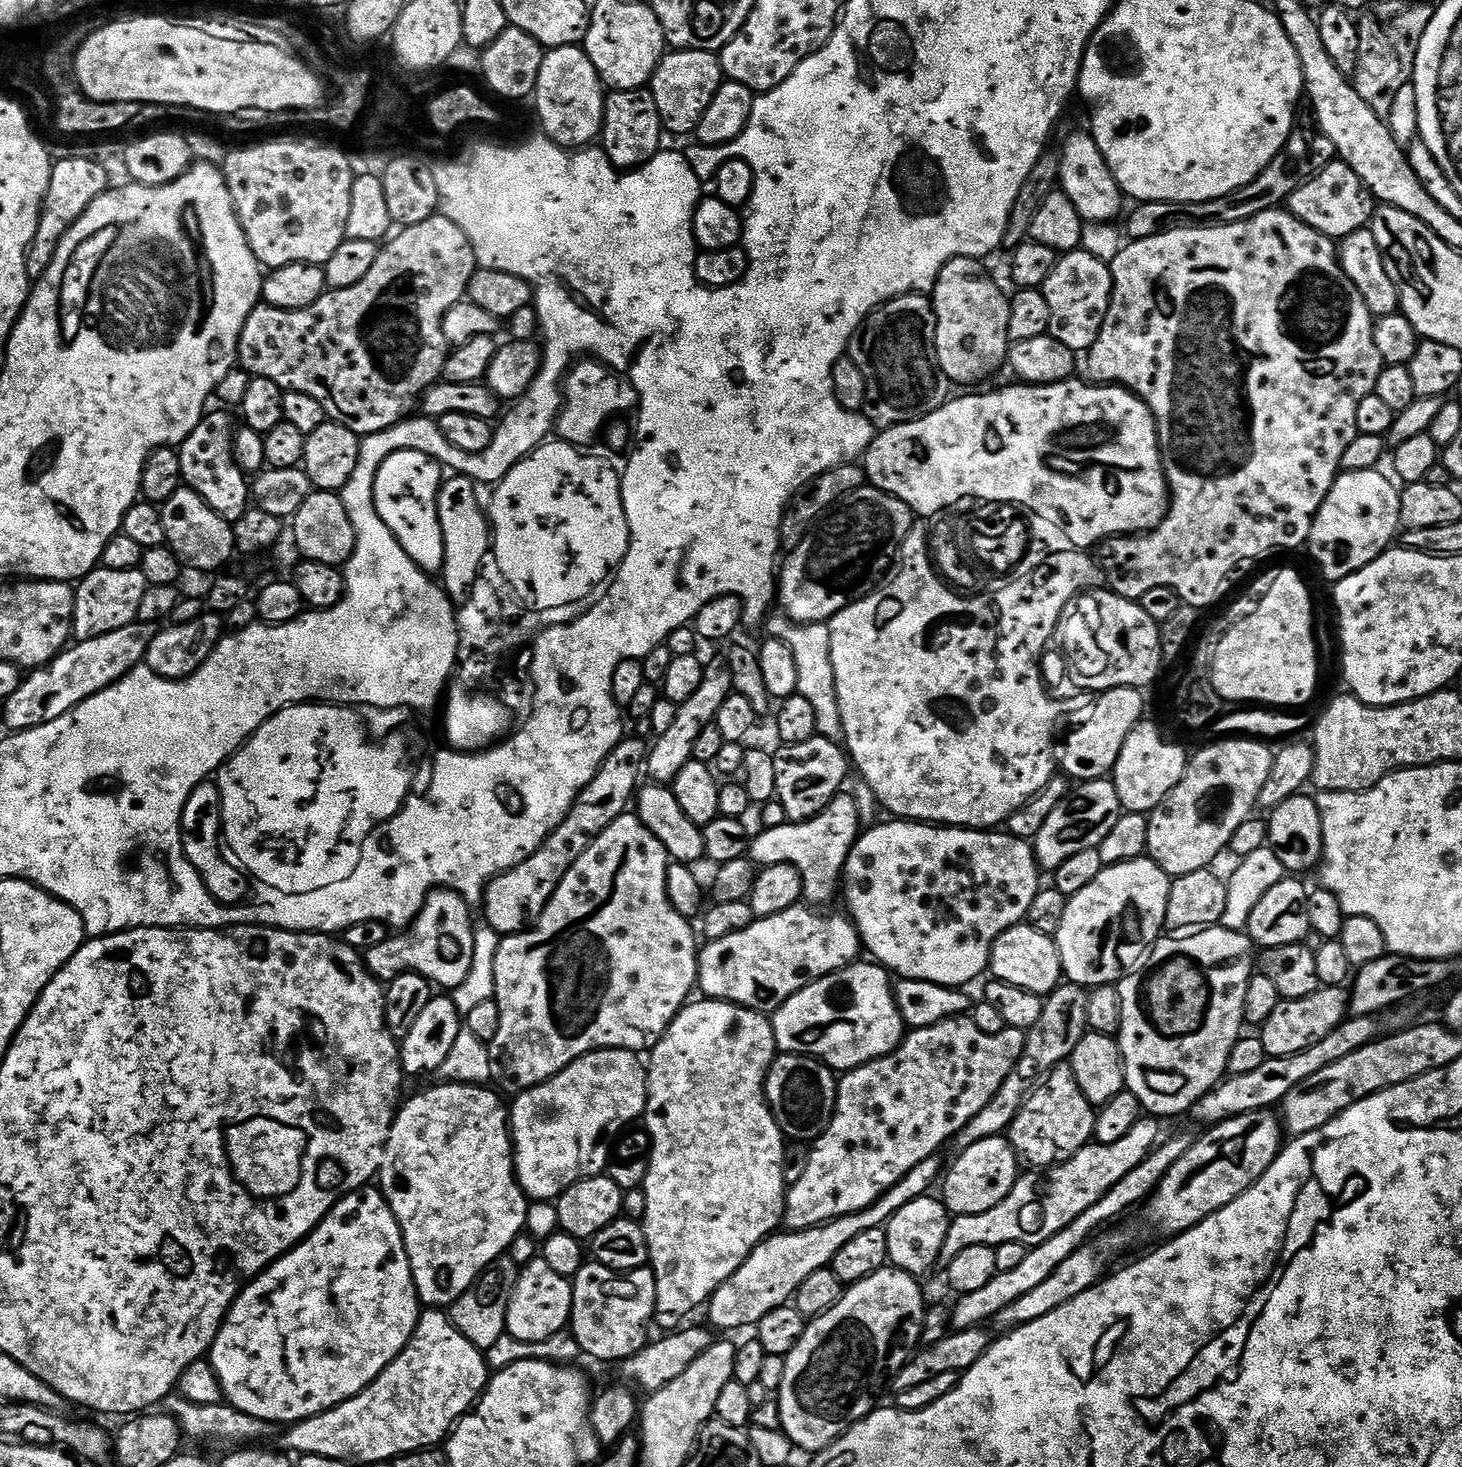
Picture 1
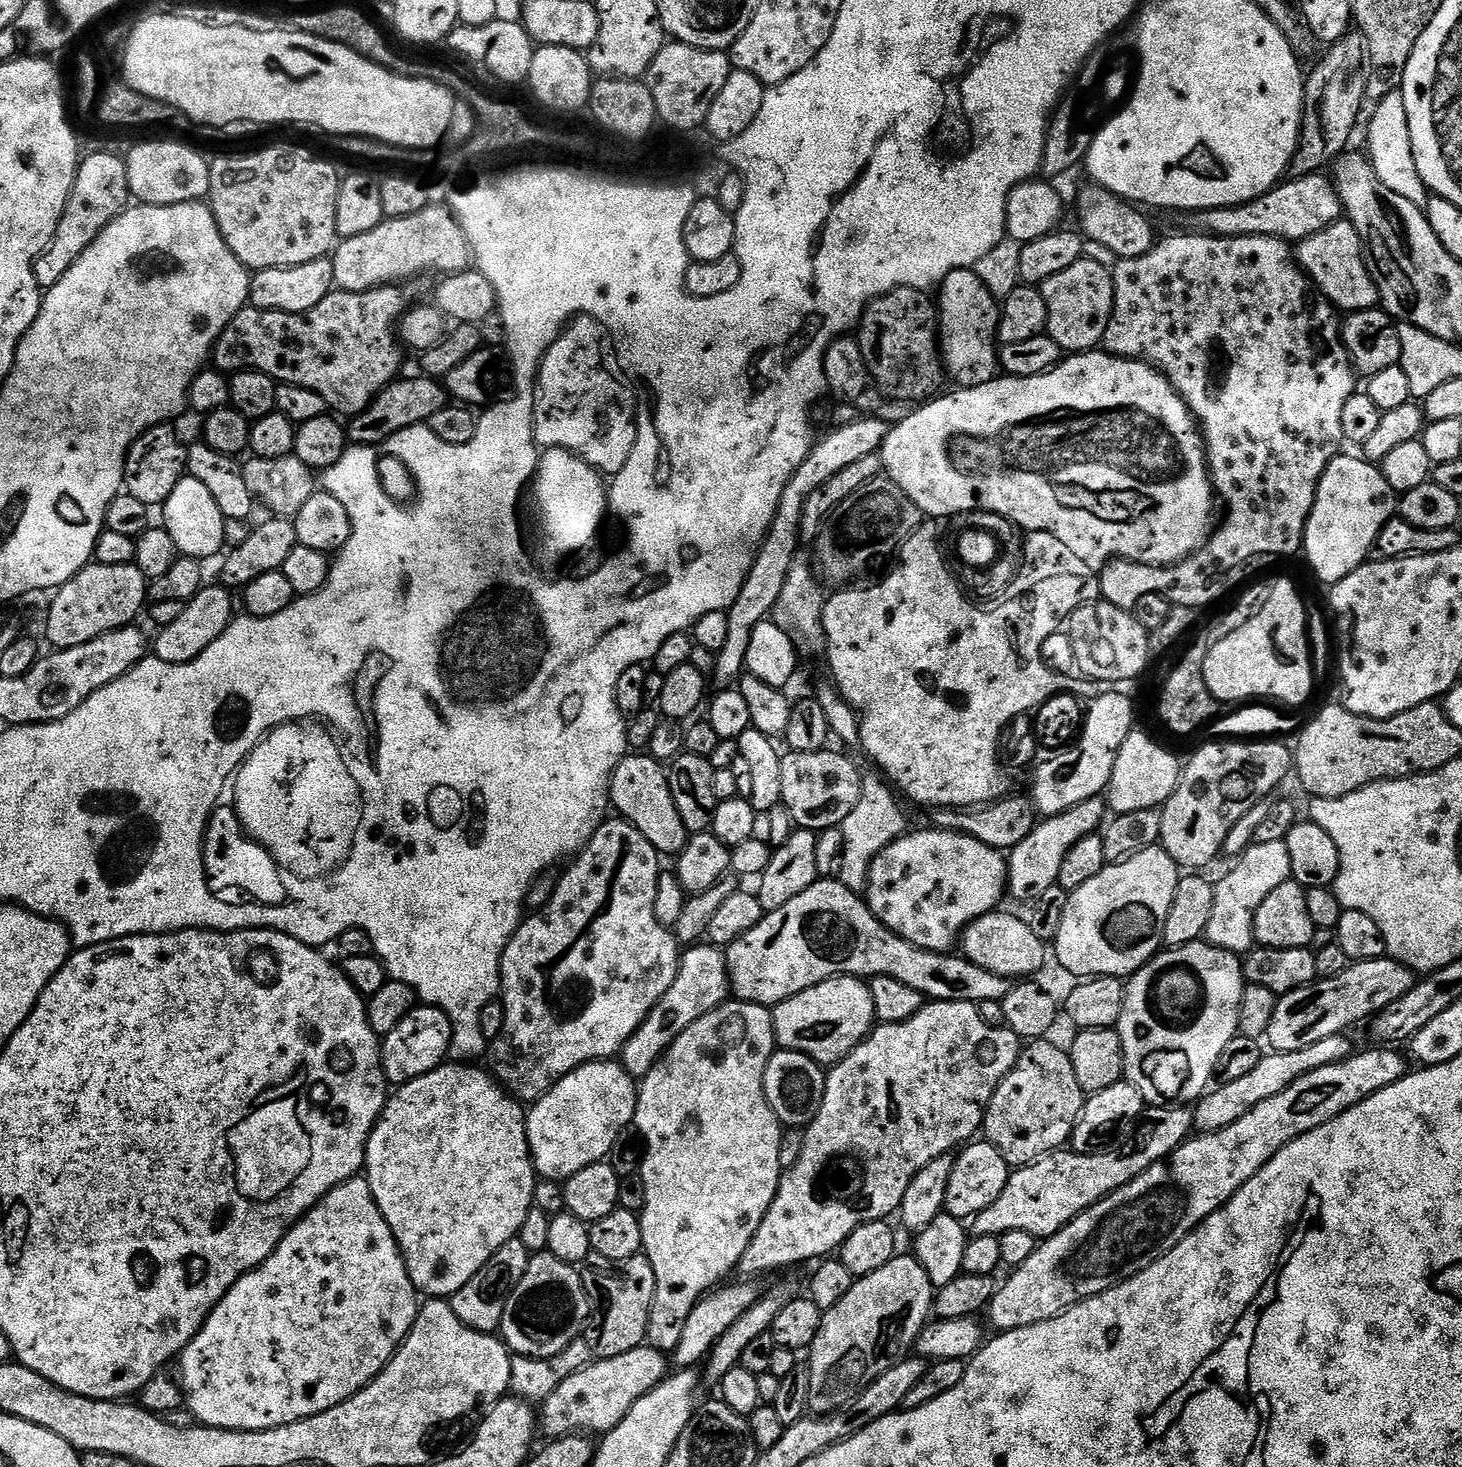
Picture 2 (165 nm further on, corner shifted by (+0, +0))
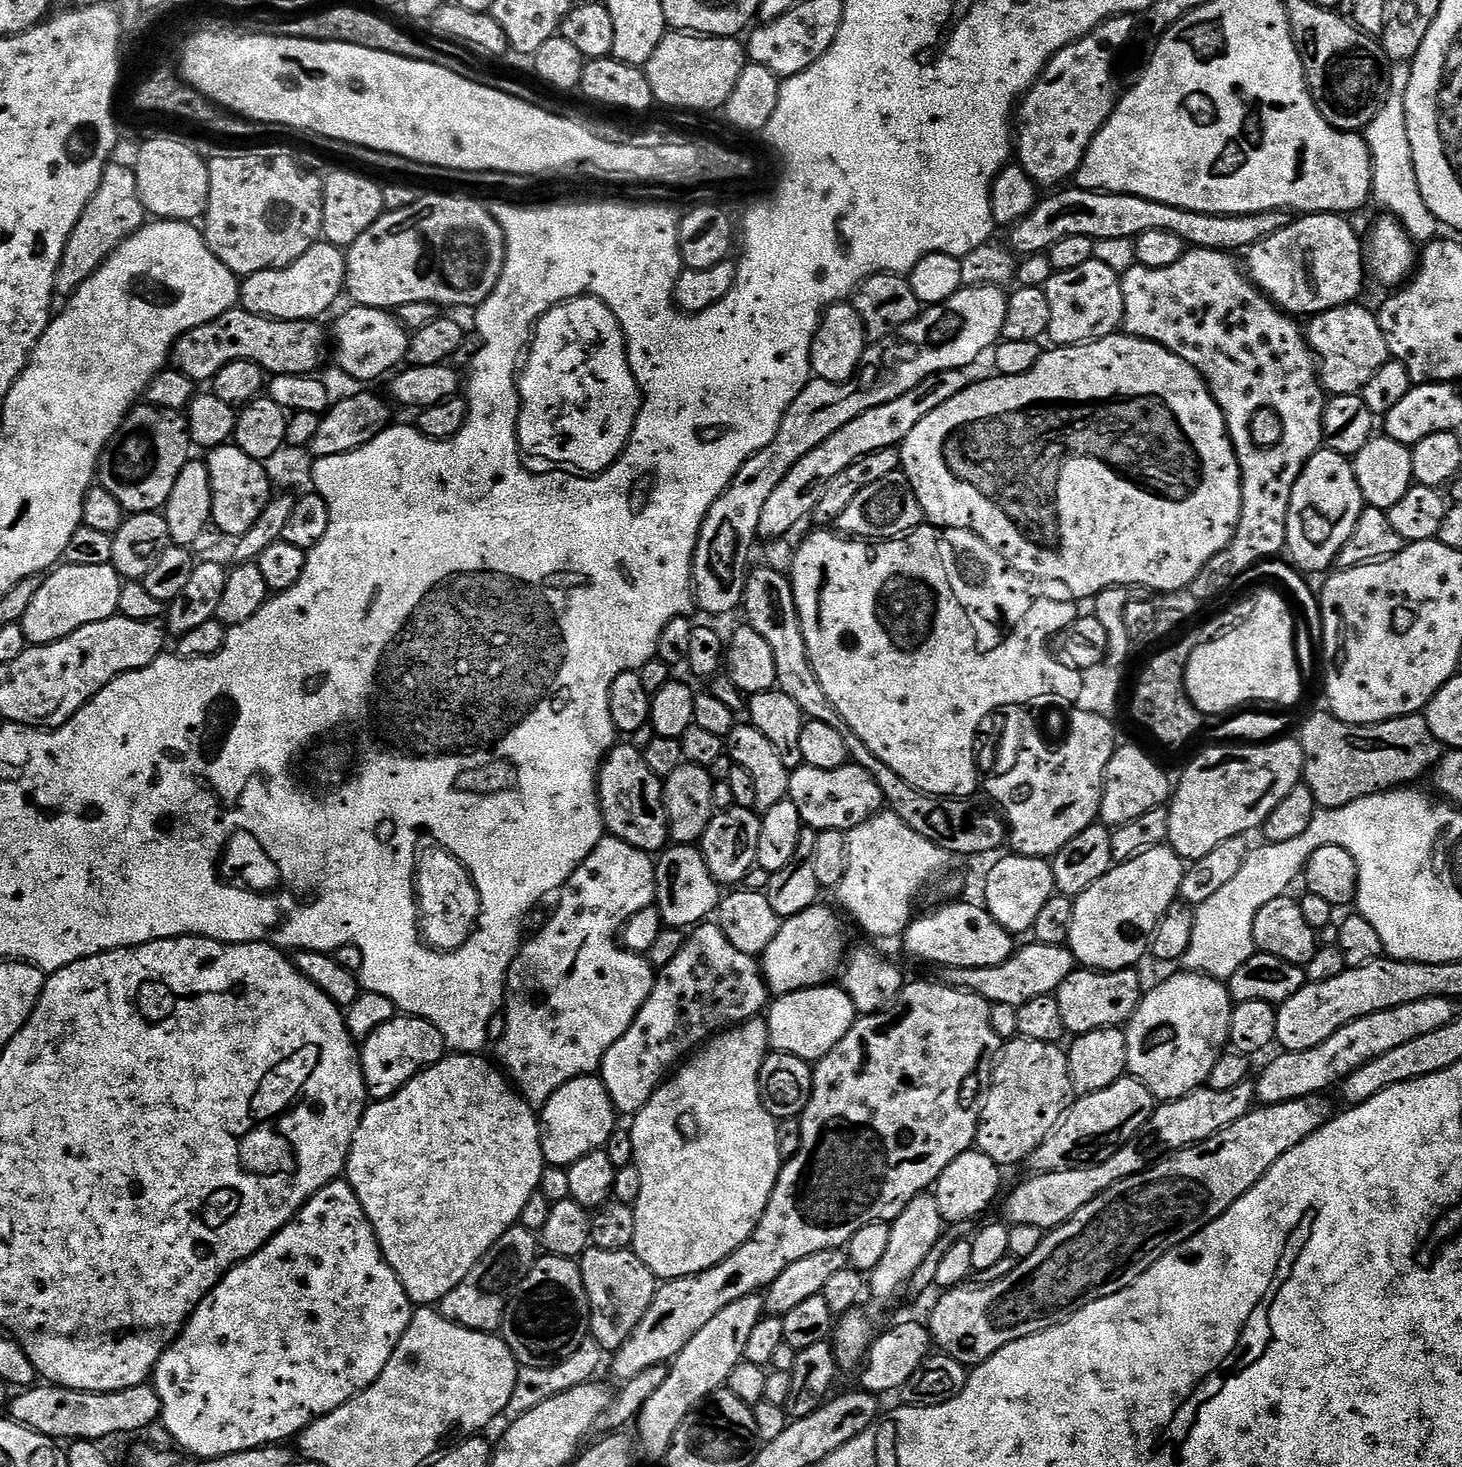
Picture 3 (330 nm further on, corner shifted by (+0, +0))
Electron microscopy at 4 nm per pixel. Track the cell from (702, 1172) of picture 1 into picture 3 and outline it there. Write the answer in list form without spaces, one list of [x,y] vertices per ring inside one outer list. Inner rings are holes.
[[[767,1019],[746,1020],[742,1024],[737,1024],[735,1028],[729,1028],[707,1041],[675,1075],[665,1079],[650,1098],[650,1102],[646,1102],[646,1106],[642,1106],[642,1110],[635,1113],[633,1120],[636,1121],[630,1125],[632,1158],[636,1169],[642,1174],[642,1194],[638,1194],[638,1202],[634,1205],[636,1221],[634,1222],[634,1242],[631,1251],[635,1252],[642,1262],[646,1262],[649,1270],[661,1281],[667,1282],[683,1276],[693,1276],[710,1270],[716,1264],[721,1264],[727,1256],[739,1250],[751,1238],[752,1231],[758,1227],[764,1211],[768,1208],[782,1167],[782,1157],[778,1150],[778,1130],[776,1129],[778,1121],[768,1113],[760,1097],[760,1071],[764,1065],[764,1059],[769,1054]]]

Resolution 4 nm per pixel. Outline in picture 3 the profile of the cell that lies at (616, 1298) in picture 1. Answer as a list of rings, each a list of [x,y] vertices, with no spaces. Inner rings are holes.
[[[590,1246],[578,1260],[582,1270],[582,1282],[588,1295],[588,1327],[591,1339],[600,1343],[605,1350],[615,1350],[622,1347],[634,1334],[638,1322],[650,1310],[656,1297],[658,1278],[629,1250],[602,1250]]]

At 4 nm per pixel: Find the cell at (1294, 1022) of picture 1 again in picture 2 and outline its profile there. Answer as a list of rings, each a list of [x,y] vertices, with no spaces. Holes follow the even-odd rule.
[[[1391,958],[1362,960],[1349,963],[1342,974],[1329,980],[1316,980],[1306,988],[1299,988],[1279,997],[1274,1018],[1270,1018],[1266,1043],[1272,1052],[1306,1050],[1322,1038],[1347,1033],[1359,1020],[1367,1021],[1381,1012],[1390,1002],[1398,1002],[1402,994],[1412,989],[1414,973]]]

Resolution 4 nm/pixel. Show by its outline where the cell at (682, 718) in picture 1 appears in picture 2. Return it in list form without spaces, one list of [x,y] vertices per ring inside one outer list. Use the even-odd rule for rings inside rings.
[[[759,552],[752,563],[750,574],[738,594],[738,598],[727,609],[728,625],[726,626],[726,643],[722,650],[716,653],[716,665],[710,680],[717,685],[717,689],[731,688],[739,681],[745,671],[744,658],[750,643],[751,632],[759,623],[767,621],[773,615],[778,594],[782,594],[782,585],[786,582],[786,574],[790,574],[790,566],[794,562],[797,552]]]

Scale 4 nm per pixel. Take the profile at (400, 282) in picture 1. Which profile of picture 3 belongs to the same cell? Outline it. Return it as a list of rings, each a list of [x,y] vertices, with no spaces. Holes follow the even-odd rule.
[[[237,306],[214,318],[214,322],[206,322],[206,326],[194,326],[194,330],[182,334],[182,338],[178,338],[172,347],[170,364],[175,371],[197,382],[211,382],[222,366],[243,360],[254,362],[272,376],[307,376],[317,371],[316,367],[324,356],[326,328],[322,325],[314,320],[271,320],[250,314],[243,306]]]

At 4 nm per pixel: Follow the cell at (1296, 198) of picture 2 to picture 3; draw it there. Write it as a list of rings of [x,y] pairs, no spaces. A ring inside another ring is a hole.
[[[1068,187],[1060,190],[1065,190],[1065,192],[1057,191],[1052,194],[1057,194],[1057,196],[1052,196],[1049,200],[1041,199],[1026,218],[1012,225],[1006,240],[1017,257],[1027,258],[1047,253],[1049,248],[1062,242],[1062,238],[1081,236],[1090,238],[1093,242],[1106,238],[1135,241],[1136,237],[1147,232],[1178,234],[1178,238],[1182,238],[1185,245],[1192,248],[1240,254],[1290,223],[1289,213],[1286,212],[1245,212],[1243,214],[1195,212],[1182,210],[1176,204],[1154,202],[1145,196]]]

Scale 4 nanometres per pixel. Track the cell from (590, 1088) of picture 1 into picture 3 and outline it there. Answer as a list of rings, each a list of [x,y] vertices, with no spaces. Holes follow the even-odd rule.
[[[599,1075],[579,1076],[566,1086],[562,1086],[555,1094],[539,1109],[538,1119],[540,1122],[540,1141],[542,1142],[542,1154],[545,1165],[553,1168],[568,1169],[571,1164],[578,1162],[578,1158],[586,1158],[586,1154],[601,1151],[607,1145],[610,1134],[618,1130],[618,1113],[610,1094],[606,1090],[603,1080]]]

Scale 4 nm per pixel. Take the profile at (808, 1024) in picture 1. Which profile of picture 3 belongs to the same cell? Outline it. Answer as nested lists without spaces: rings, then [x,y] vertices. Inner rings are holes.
[[[821,986],[819,988],[803,988],[797,992],[791,992],[785,996],[777,996],[767,1005],[766,1019],[768,1021],[768,1042],[772,1052],[789,1052],[798,1058],[809,1062],[818,1062],[846,1038],[850,1026],[858,1013],[854,1002],[850,1002],[850,994],[846,994],[843,987]]]

